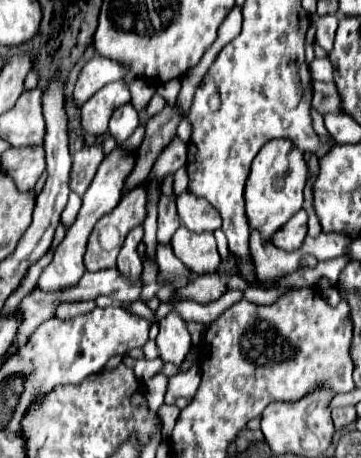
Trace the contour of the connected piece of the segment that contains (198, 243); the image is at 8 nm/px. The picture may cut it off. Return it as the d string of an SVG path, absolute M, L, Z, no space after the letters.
M180 226L172 236L174 254L196 274L212 274L218 268L220 254L216 250L216 238L210 232L194 234L188 228Z

